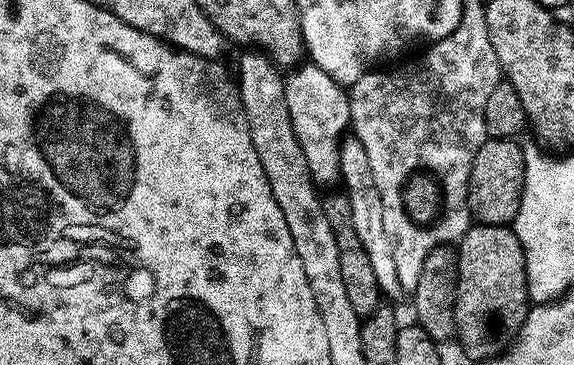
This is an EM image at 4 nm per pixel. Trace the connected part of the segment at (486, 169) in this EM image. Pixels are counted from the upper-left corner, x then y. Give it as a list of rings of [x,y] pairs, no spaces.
[[[487,138],[471,162],[469,175],[469,211],[482,224],[512,225],[519,214],[519,202],[525,181],[525,150],[513,138]]]

